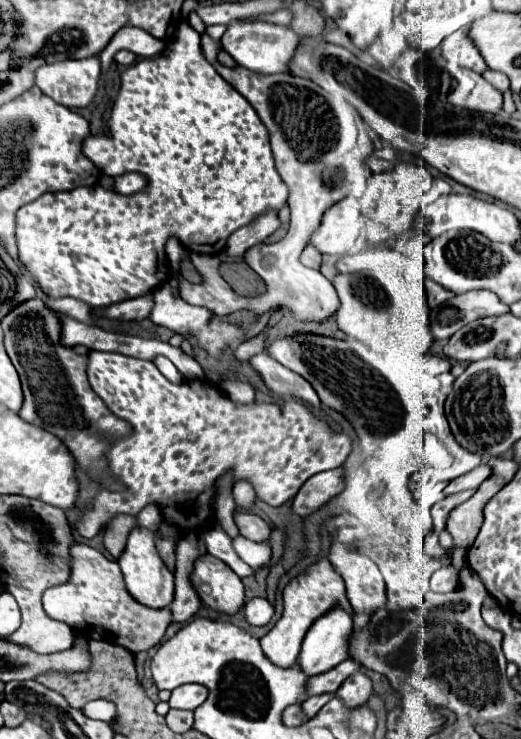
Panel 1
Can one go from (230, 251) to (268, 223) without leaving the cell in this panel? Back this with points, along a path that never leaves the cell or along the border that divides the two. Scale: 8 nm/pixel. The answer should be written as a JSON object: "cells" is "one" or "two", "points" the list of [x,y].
{"cells":"one","points":[[247,235]]}

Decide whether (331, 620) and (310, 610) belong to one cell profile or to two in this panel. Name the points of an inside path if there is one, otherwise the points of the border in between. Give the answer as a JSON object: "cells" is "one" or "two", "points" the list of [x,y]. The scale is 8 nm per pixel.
{"cells":"two","points":[[297,664],[304,637],[312,623],[320,615],[323,615],[335,606],[342,606],[353,614]]}

